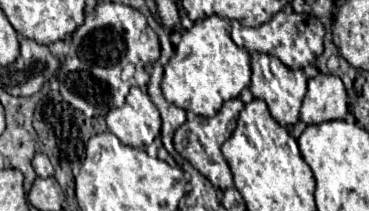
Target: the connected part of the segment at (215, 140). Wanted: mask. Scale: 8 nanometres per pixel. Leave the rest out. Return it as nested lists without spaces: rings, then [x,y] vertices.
[[[234,98],[234,100],[228,100],[224,102],[224,106],[218,110],[216,116],[205,118],[202,116],[195,116],[186,120],[174,134],[174,146],[176,150],[192,162],[194,168],[198,168],[216,188],[220,190],[226,190],[226,188],[232,188],[232,172],[220,152],[220,146],[224,144],[224,140],[230,138],[230,134],[234,132],[236,128],[236,120],[238,120],[238,114],[240,110],[244,108],[244,102],[240,98]]]

